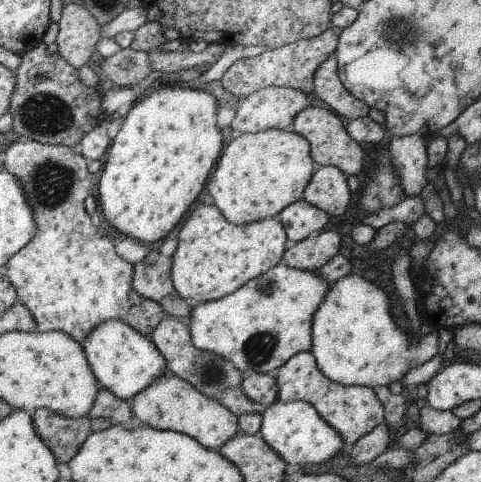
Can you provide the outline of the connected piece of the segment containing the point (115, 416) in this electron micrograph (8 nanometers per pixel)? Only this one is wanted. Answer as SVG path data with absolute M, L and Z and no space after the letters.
M99 387L96 390L96 398L92 402L92 408L86 412L87 418L106 418L111 421L111 424L120 424L126 430L133 430L137 423L130 412L129 402L121 400Z

